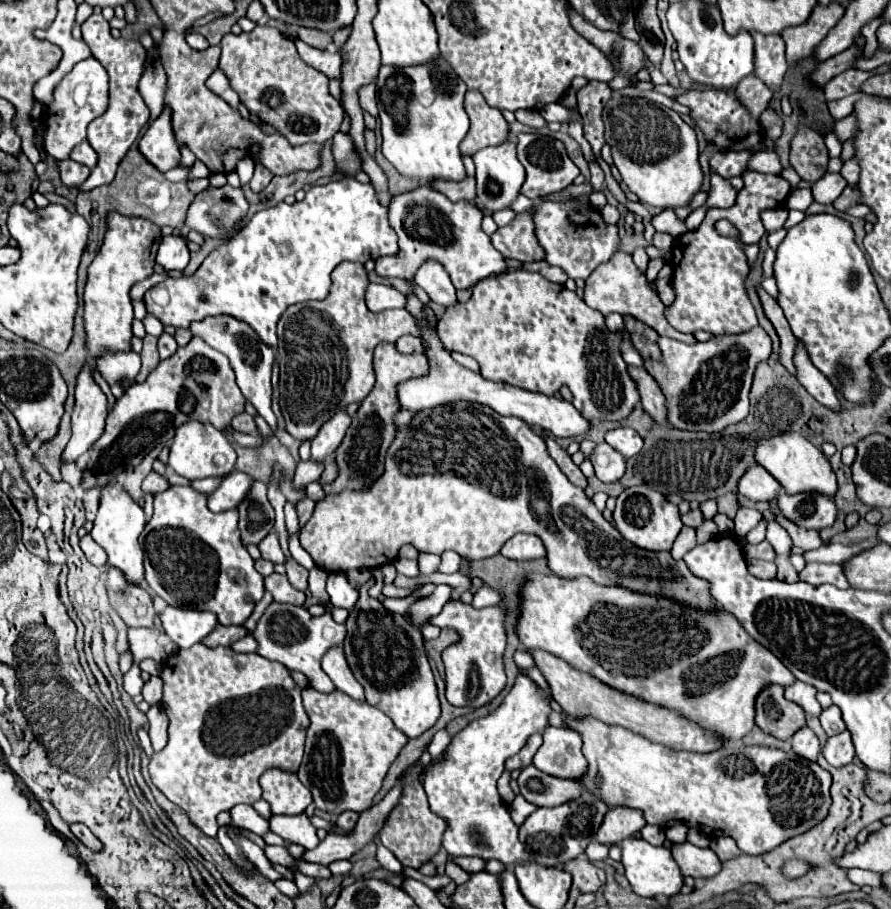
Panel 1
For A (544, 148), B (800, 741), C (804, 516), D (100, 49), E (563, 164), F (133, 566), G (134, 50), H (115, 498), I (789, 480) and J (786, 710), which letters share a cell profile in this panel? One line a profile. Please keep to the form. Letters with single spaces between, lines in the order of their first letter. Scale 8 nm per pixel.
A E
B
C
D G
F H
I
J

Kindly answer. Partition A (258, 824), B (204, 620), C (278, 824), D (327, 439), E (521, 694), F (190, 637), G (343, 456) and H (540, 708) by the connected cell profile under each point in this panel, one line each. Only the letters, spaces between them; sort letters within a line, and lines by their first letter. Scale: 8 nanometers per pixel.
A
B F
C
D
E H
G

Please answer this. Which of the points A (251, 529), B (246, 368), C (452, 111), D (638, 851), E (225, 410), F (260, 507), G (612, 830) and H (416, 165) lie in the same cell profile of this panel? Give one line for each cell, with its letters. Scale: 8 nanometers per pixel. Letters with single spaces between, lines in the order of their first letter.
A F
B
C H
D
E
G

